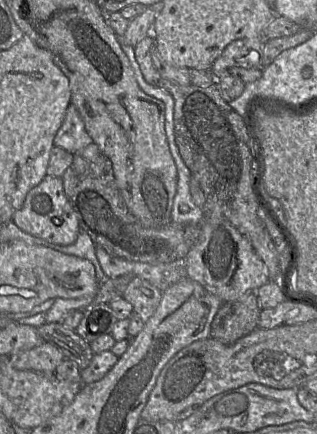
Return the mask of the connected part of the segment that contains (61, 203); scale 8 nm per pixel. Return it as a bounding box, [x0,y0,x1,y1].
[12,175,81,246]

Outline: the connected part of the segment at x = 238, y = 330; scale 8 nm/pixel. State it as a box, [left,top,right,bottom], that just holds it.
[210,291,260,345]

